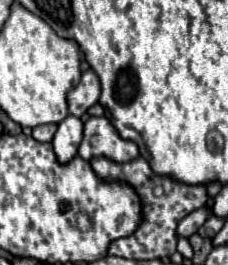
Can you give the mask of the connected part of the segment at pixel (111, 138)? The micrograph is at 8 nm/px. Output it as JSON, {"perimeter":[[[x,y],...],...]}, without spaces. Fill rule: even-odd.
{"perimeter":[[[100,116],[90,118],[84,124],[84,140],[78,148],[78,154],[84,160],[90,160],[94,156],[106,156],[114,162],[130,162],[138,158],[140,150],[136,142],[124,140],[106,116]]]}

